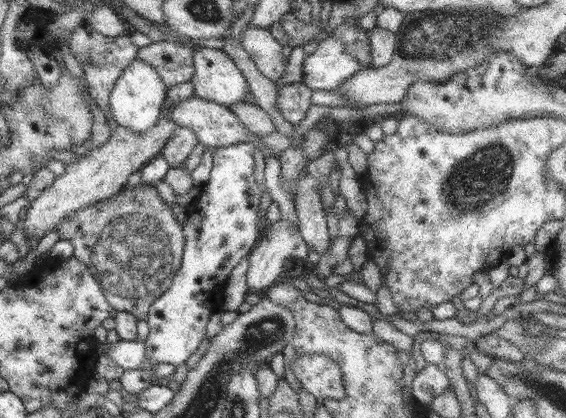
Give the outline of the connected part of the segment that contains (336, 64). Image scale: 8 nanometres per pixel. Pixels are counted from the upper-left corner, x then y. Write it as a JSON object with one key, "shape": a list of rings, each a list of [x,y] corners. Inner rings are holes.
{"shape":[[[328,36],[323,41],[320,41],[313,53],[306,54],[301,64],[301,80],[300,82],[313,91],[323,89],[323,91],[331,91],[339,84],[344,82],[344,79],[351,77],[358,69],[361,68],[350,55],[346,54],[345,48],[341,42]]]}

